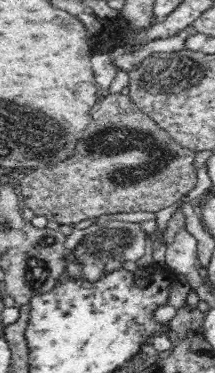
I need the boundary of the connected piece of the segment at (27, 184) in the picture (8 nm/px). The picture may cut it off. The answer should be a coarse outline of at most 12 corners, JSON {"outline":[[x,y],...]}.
{"outline":[[127,95],[100,97],[74,153],[21,177],[70,224],[157,212],[196,185],[194,151]]}

